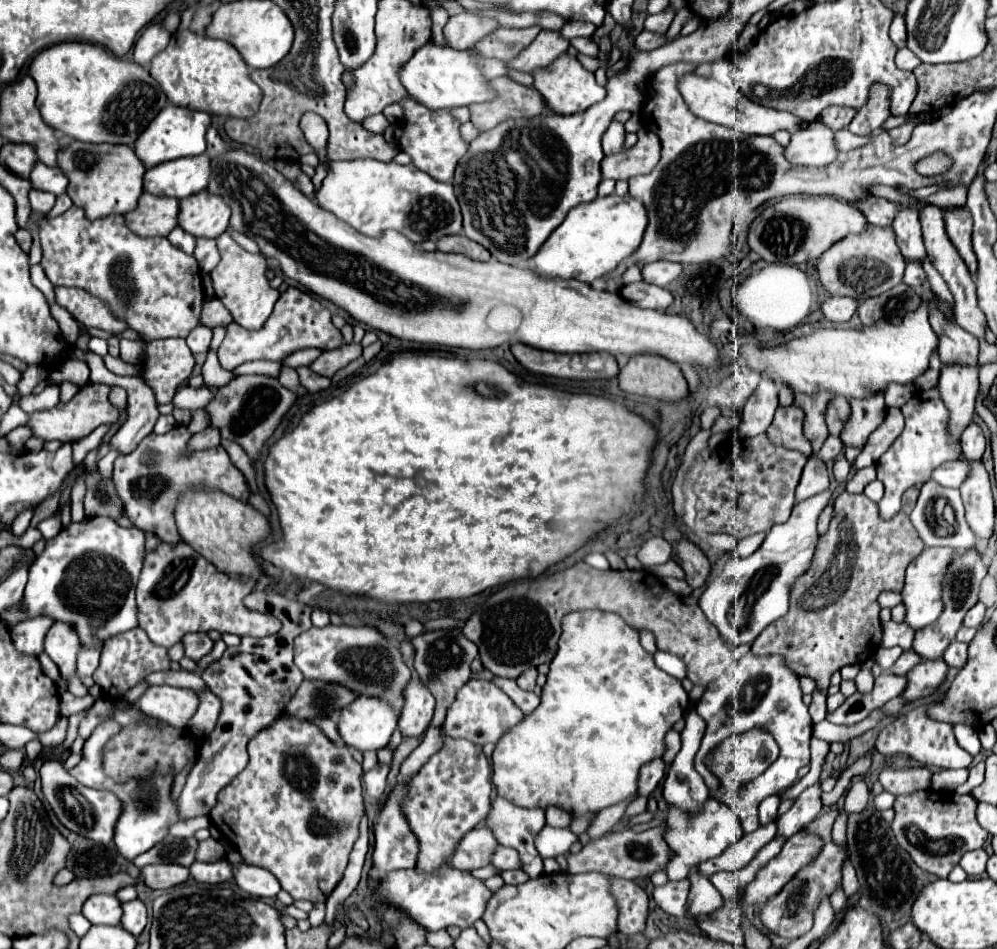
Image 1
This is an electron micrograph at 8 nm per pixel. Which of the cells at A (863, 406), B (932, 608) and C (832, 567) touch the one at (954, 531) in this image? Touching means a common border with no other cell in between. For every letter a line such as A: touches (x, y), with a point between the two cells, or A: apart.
A: apart
B: touches (944, 546)
C: touches (916, 531)

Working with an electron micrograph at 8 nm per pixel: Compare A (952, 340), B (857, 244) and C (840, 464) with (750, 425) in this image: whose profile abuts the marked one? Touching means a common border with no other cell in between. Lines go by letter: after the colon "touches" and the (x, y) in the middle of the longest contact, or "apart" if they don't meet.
A: apart
B: apart
C: apart

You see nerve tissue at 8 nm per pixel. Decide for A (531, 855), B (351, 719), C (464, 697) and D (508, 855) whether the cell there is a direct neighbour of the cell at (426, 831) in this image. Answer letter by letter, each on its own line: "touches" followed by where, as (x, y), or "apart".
A: touches (490, 806)
B: apart
C: touches (464, 739)
D: apart

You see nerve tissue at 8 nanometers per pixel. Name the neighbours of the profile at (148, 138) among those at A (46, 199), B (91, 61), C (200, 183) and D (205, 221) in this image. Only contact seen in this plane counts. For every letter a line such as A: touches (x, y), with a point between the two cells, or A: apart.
A: apart
B: touches (149, 123)
C: touches (175, 159)
D: apart

